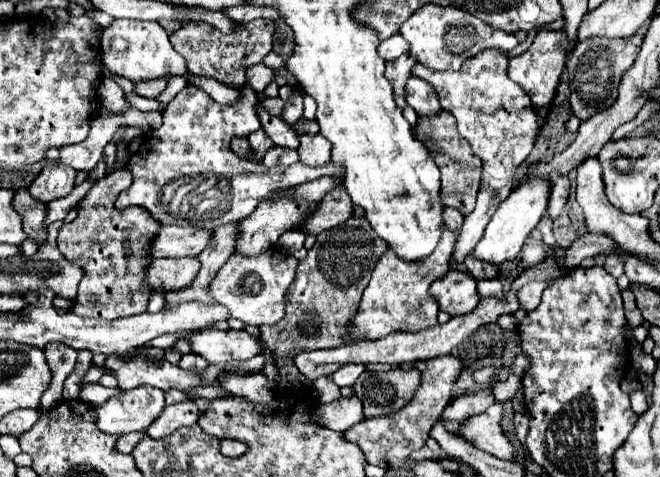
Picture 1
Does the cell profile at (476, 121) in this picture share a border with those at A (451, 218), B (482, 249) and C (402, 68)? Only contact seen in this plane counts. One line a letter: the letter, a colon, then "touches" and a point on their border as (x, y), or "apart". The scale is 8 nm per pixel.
A: touches (462, 224)
B: touches (490, 219)
C: touches (412, 67)

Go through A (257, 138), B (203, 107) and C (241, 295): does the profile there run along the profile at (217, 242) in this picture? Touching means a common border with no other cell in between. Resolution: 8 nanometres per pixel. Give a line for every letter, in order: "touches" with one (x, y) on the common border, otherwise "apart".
A: apart
B: touches (226, 223)
C: touches (212, 279)

